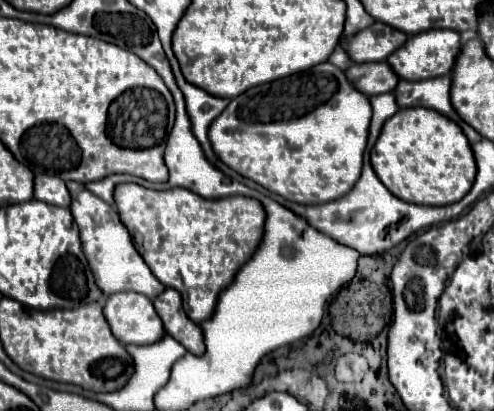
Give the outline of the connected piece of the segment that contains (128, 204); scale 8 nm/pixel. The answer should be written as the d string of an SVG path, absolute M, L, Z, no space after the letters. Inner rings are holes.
M123 183L115 187L115 205L139 255L165 287L173 287L181 293L183 309L193 323L203 323L213 315L217 295L233 281L239 267L255 253L263 237L265 211L261 203L251 197L203 199L187 189L153 191L137 183Z

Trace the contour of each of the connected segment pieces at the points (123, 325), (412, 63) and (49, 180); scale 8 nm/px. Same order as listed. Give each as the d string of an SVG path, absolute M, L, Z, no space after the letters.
M133 291L115 293L107 299L103 313L113 335L123 345L151 345L165 335L163 323L145 295Z
M429 29L417 35L411 35L403 47L399 47L395 53L387 57L389 67L395 71L397 77L407 81L421 81L437 75L445 75L453 67L455 53L459 49L459 33L451 29Z
M39 175L35 179L35 187L33 187L33 197L51 205L59 205L59 207L69 207L71 197L69 191L65 187L65 181L53 175Z

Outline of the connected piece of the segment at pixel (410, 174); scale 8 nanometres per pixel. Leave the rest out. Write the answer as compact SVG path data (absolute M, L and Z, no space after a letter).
M411 107L411 111L397 111L391 119L385 121L379 139L371 149L371 167L379 181L395 197L417 205L451 205L463 199L463 195L467 195L467 191L471 189L477 173L473 151L463 131L455 123L447 121L447 117L435 115L435 111L427 111L423 107Z

